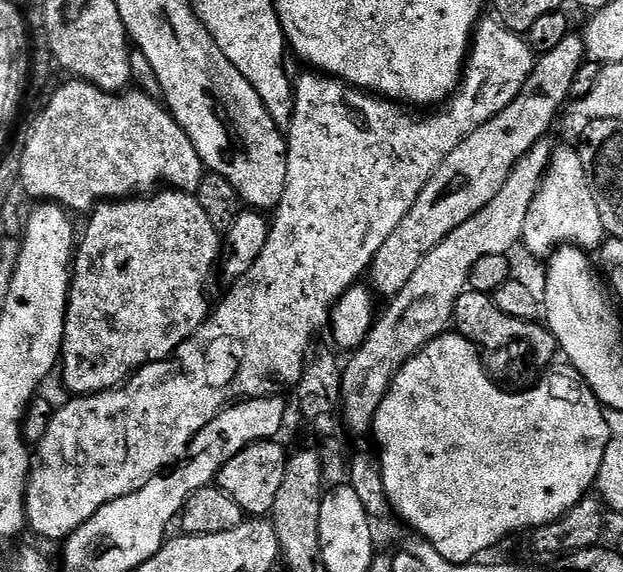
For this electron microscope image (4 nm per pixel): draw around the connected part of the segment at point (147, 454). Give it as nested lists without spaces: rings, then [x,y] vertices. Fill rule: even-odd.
[[[496,16],[482,17],[477,24],[477,29],[473,32],[473,40],[469,48],[469,57],[465,60],[465,72],[461,75],[461,84],[453,92],[452,98],[444,103],[440,108],[432,112],[413,112],[417,114],[408,114],[404,105],[390,100],[384,96],[378,96],[372,92],[357,89],[356,86],[350,86],[348,82],[343,82],[339,78],[331,78],[320,72],[305,72],[301,79],[296,79],[293,88],[293,115],[287,127],[287,145],[285,155],[287,156],[287,180],[283,188],[281,203],[275,208],[275,213],[271,218],[267,244],[263,244],[263,252],[255,264],[251,264],[251,272],[247,272],[243,277],[236,279],[233,286],[225,294],[225,299],[221,303],[212,307],[209,318],[201,327],[173,353],[173,357],[165,359],[164,362],[152,362],[150,366],[144,366],[142,370],[137,371],[132,378],[124,384],[112,389],[104,390],[101,394],[86,394],[84,396],[73,396],[68,400],[66,406],[58,405],[53,412],[53,419],[47,428],[47,436],[43,436],[41,442],[35,446],[35,465],[31,470],[31,477],[25,488],[25,521],[28,529],[34,530],[41,538],[58,538],[64,540],[79,529],[99,508],[106,506],[108,502],[119,500],[123,496],[133,494],[149,483],[149,479],[157,477],[158,474],[168,471],[177,465],[185,457],[185,450],[189,447],[189,441],[195,437],[200,430],[207,428],[211,420],[220,410],[233,405],[238,400],[247,398],[271,398],[274,396],[284,395],[284,390],[292,391],[301,385],[301,377],[305,371],[305,364],[311,357],[311,351],[314,349],[313,337],[321,330],[321,325],[330,321],[333,313],[333,305],[347,293],[352,286],[358,285],[362,281],[363,275],[368,271],[369,265],[373,263],[375,252],[387,244],[387,236],[399,228],[399,220],[411,212],[419,192],[431,180],[435,168],[455,152],[455,148],[464,138],[471,136],[475,128],[483,128],[487,120],[491,120],[507,104],[519,96],[523,84],[533,71],[535,55],[528,41],[522,35],[508,30]]]

